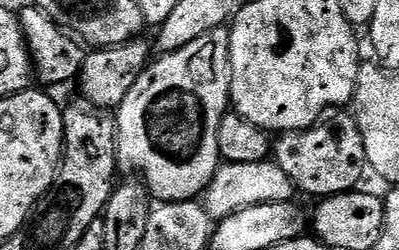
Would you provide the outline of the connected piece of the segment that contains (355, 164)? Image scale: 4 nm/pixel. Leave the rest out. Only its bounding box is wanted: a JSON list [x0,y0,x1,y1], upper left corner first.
[272,115,367,198]

